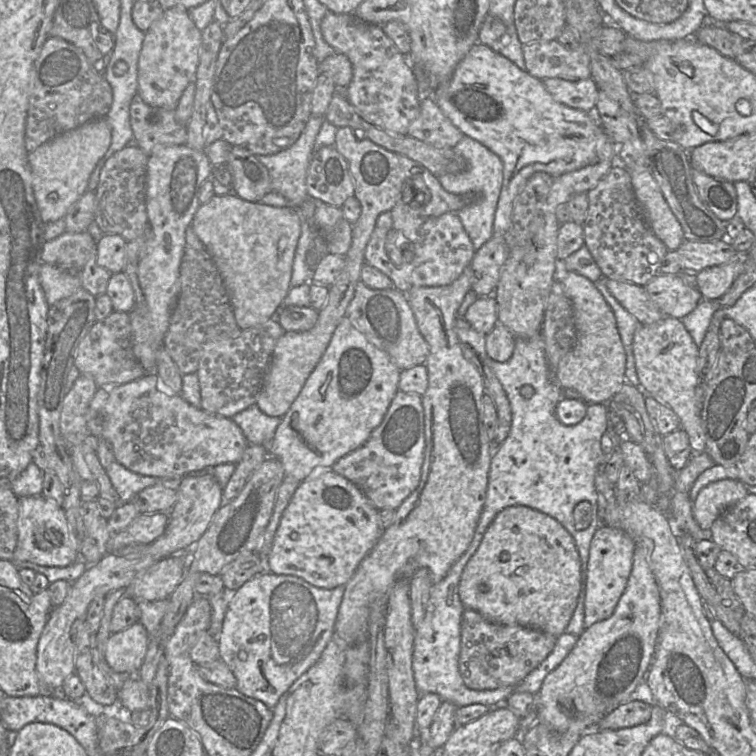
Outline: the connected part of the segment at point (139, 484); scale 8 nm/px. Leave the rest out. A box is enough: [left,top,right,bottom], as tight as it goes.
[106,461,163,504]

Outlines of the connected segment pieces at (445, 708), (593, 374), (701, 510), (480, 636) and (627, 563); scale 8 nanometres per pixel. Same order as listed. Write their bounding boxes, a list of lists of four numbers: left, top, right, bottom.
[[419,701,458,752],[556,272,626,404],[692,479,747,530],[459,608,557,690],[584,525,637,629]]

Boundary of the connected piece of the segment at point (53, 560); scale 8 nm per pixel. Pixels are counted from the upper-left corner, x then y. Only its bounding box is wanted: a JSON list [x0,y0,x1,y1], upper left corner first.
[12,495,81,567]

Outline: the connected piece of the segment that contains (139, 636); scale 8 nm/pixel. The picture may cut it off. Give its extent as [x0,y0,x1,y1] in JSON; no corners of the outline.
[104,623,150,675]

